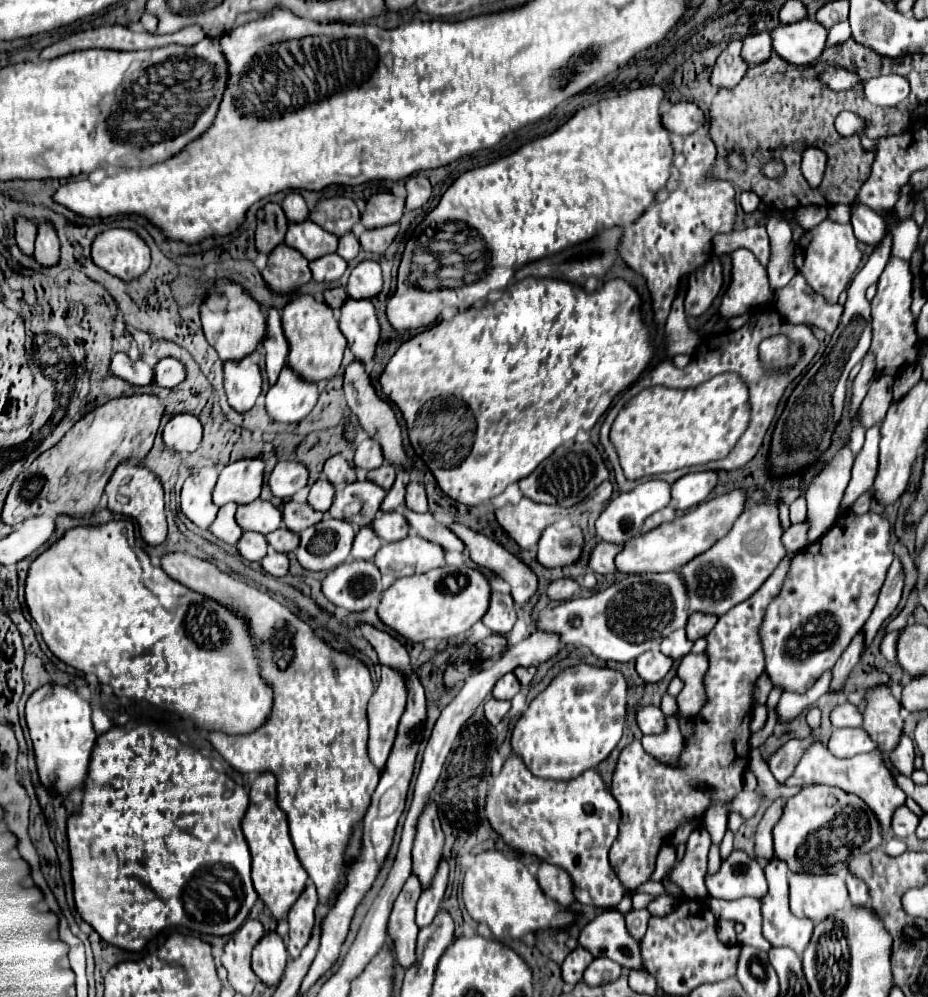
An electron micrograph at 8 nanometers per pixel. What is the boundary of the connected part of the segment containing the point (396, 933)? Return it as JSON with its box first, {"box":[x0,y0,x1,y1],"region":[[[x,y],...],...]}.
{"box":[387,875,421,967],"region":[[[411,875],[405,881],[399,897],[395,899],[389,923],[387,937],[393,941],[393,951],[399,965],[409,967],[415,961],[415,939],[417,939],[417,923],[415,923],[415,903],[421,895],[421,881]]]}

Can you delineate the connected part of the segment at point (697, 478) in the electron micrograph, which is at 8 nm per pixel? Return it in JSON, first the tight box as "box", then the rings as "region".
{"box":[671,471,717,511],"region":[[[695,471],[675,481],[671,487],[675,509],[685,511],[703,503],[709,497],[709,493],[717,487],[717,481],[717,471]]]}

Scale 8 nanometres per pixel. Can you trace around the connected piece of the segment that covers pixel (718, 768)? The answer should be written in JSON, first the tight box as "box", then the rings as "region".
{"box":[609,555,789,889],"region":[[[789,555],[777,571],[761,585],[757,595],[733,607],[719,617],[713,631],[707,635],[709,669],[703,677],[707,703],[691,719],[693,735],[683,741],[677,765],[669,765],[645,753],[639,741],[629,743],[615,765],[611,795],[621,807],[619,835],[609,851],[609,863],[625,889],[635,889],[649,881],[655,869],[659,849],[675,835],[683,823],[703,819],[715,801],[733,801],[743,791],[743,771],[749,765],[749,721],[755,707],[755,683],[765,671],[763,649],[757,629],[765,607],[779,593],[789,567]]]}

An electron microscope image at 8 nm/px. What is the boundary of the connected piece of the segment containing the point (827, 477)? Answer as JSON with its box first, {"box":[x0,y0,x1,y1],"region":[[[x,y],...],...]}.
{"box":[805,445,853,543],"region":[[[849,445],[837,451],[837,455],[815,475],[815,479],[809,483],[805,491],[807,517],[811,521],[809,543],[817,541],[839,515],[841,499],[851,479],[853,467],[853,455],[847,447]]]}

